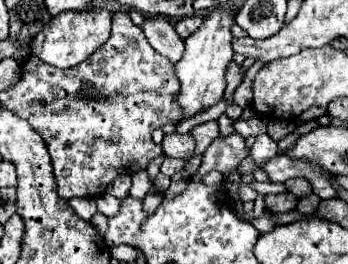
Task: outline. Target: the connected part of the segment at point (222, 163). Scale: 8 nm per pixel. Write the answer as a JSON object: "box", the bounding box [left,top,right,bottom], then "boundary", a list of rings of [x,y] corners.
{"box":[192,133,248,183],"boundary":[[[238,133],[224,137],[224,139],[214,139],[214,143],[202,155],[202,165],[196,171],[196,175],[192,177],[192,181],[194,183],[202,181],[202,177],[210,171],[220,171],[222,175],[232,173],[232,171],[236,171],[236,167],[240,165],[240,161],[246,155],[248,155],[246,143]]]}

